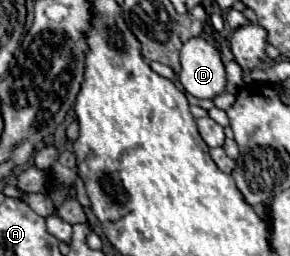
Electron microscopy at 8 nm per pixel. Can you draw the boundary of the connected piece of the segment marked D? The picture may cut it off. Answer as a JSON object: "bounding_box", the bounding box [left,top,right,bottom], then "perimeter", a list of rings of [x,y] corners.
{"bounding_box":[180,36,226,98],"perimeter":[[[204,36],[190,38],[180,50],[180,82],[196,98],[214,98],[226,86],[220,52]]]}

